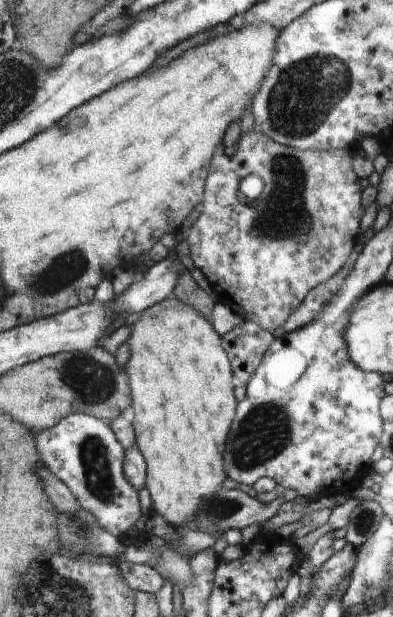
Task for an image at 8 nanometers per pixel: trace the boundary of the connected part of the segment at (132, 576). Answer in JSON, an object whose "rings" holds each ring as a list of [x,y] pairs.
{"rings":[[[116,561],[122,571],[125,583],[132,590],[155,595],[165,585],[162,575],[150,565],[120,563]]]}

